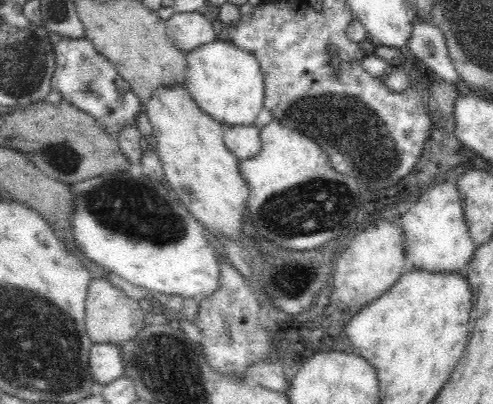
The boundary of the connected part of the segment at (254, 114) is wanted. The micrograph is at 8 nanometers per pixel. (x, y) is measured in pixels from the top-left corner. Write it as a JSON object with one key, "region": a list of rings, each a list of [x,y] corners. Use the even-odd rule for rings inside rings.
{"region":[[[224,37],[186,53],[186,88],[196,105],[213,120],[228,125],[254,125],[263,110],[264,78],[258,59]]]}

